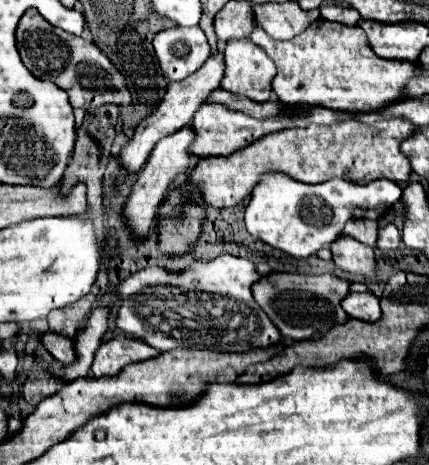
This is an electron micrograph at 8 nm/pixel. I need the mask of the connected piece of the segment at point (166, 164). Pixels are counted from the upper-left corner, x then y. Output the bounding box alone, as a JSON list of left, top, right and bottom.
[125,126,195,238]

